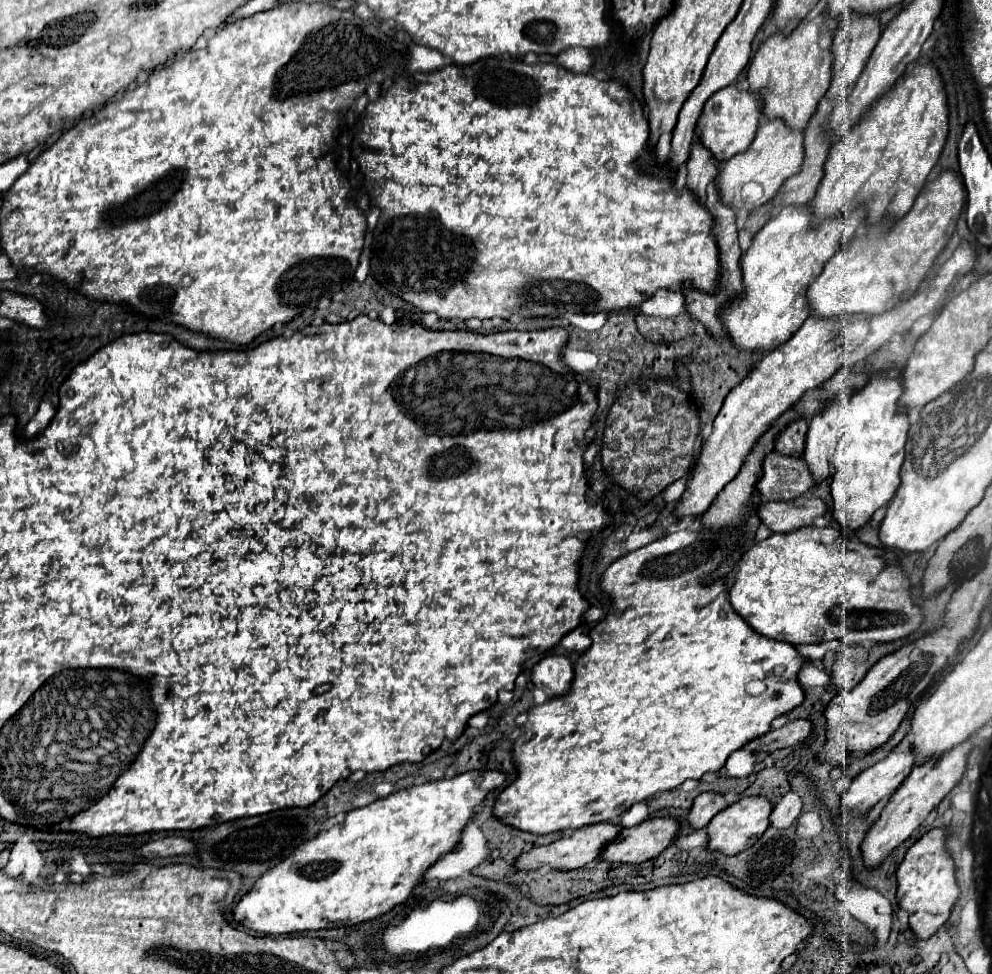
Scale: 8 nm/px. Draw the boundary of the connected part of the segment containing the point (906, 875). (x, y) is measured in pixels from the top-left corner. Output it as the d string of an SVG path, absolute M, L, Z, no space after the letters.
M932 829L922 839L918 839L906 853L904 861L900 863L898 875L898 891L896 899L900 909L908 911L910 915L910 929L916 939L932 937L950 917L950 911L960 895L954 877L954 861L948 855L944 843L948 837L948 829Z

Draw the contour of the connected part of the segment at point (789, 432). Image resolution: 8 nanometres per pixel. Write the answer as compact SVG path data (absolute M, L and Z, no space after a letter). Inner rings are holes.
M796 419L794 423L790 423L776 439L776 451L780 451L782 455L796 455L796 453L804 453L804 439L806 439L806 431L808 431L808 423L804 419Z

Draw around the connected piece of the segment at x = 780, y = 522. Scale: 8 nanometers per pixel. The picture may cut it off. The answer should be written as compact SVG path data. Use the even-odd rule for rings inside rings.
M794 499L792 503L780 501L762 501L756 507L760 521L774 533L788 533L806 525L812 525L814 517L824 515L826 505L820 499Z

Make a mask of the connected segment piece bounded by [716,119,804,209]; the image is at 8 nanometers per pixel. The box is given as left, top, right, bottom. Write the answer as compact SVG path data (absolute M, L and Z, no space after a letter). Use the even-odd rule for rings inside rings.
M780 119L762 121L762 125L756 131L756 137L754 137L752 145L744 153L738 153L732 159L728 159L724 163L724 167L720 167L720 173L718 173L718 179L716 179L720 201L724 205L728 205L728 207L734 207L734 209L740 209L740 207L752 209L752 207L760 207L766 201L770 201L776 195L776 191L782 187L782 183L788 177L792 177L792 175L796 175L800 171L800 165L804 161L804 145L802 145L802 141L804 141L804 131L790 131ZM750 181L756 181L764 189L762 199L752 207L742 203L742 199L740 199L742 187L746 183L750 183Z

